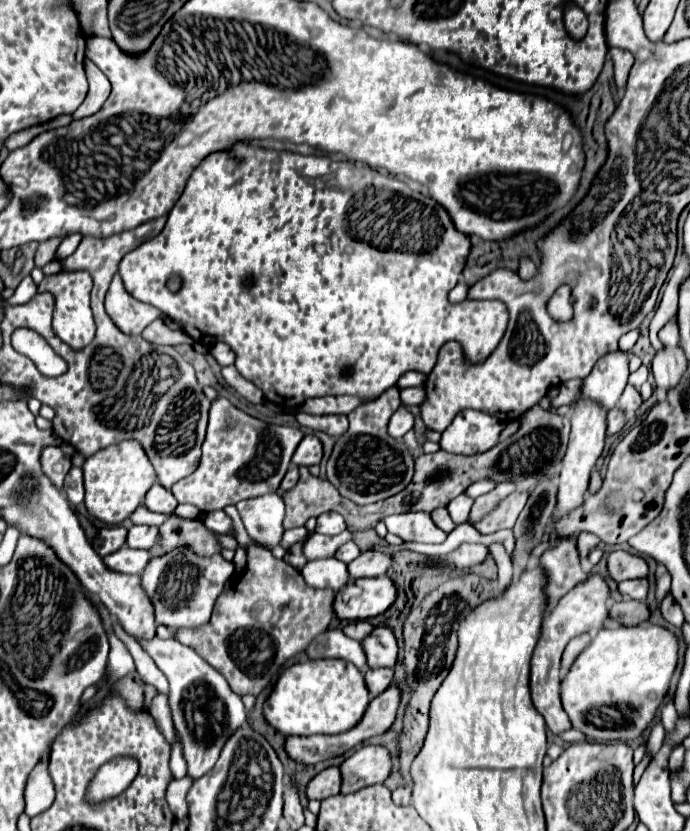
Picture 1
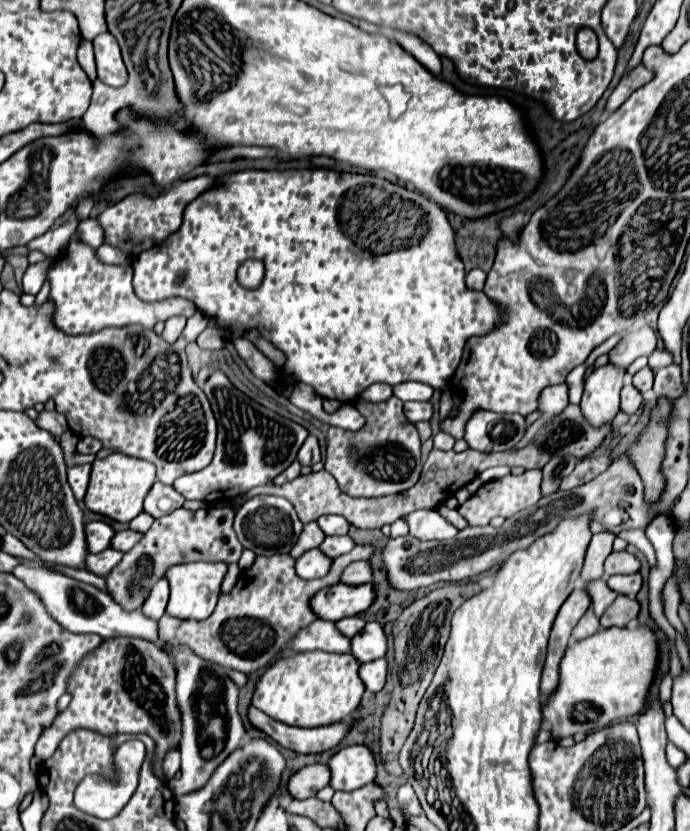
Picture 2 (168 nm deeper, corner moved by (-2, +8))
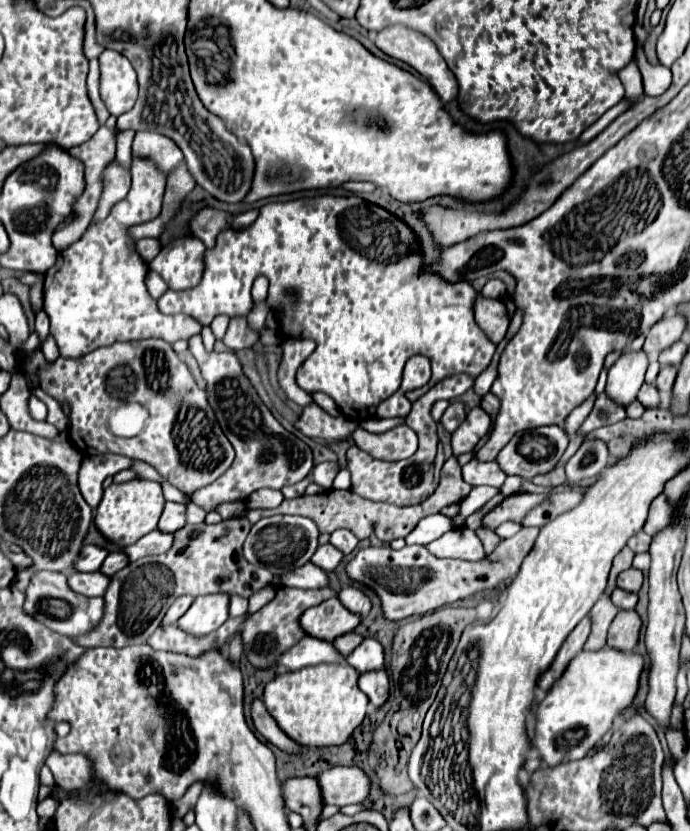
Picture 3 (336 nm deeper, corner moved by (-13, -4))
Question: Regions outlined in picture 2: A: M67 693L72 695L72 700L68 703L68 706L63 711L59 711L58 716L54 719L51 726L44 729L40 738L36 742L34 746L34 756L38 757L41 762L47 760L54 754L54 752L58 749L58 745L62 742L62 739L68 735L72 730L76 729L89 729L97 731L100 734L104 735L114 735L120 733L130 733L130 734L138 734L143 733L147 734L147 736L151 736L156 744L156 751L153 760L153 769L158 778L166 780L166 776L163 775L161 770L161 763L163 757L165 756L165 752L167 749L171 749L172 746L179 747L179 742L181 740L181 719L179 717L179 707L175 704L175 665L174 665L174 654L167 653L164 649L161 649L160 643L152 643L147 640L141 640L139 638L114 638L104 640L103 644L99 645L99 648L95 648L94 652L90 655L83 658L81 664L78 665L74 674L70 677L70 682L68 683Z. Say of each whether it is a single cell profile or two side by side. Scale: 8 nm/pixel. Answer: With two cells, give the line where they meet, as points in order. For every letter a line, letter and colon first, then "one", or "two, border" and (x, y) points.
A: one

